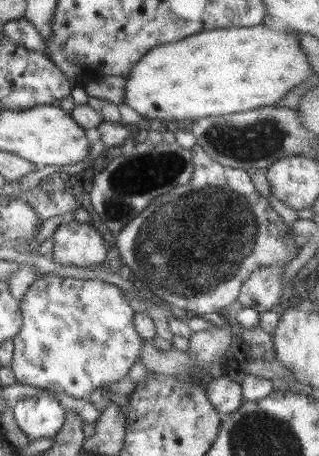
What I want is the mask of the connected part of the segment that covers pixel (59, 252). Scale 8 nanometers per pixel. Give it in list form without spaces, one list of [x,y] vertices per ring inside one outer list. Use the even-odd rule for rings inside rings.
[[[66,220],[52,233],[52,262],[60,266],[98,267],[106,257],[104,240],[91,223]]]

